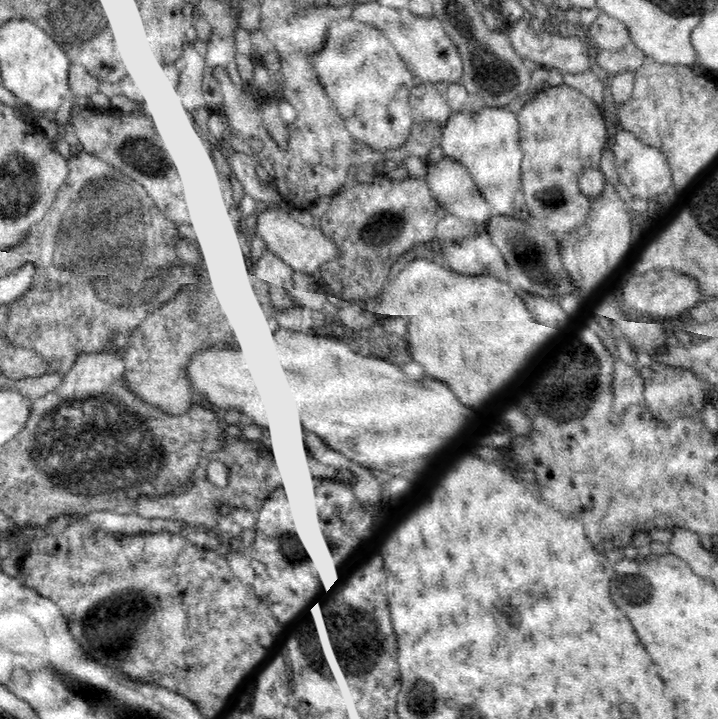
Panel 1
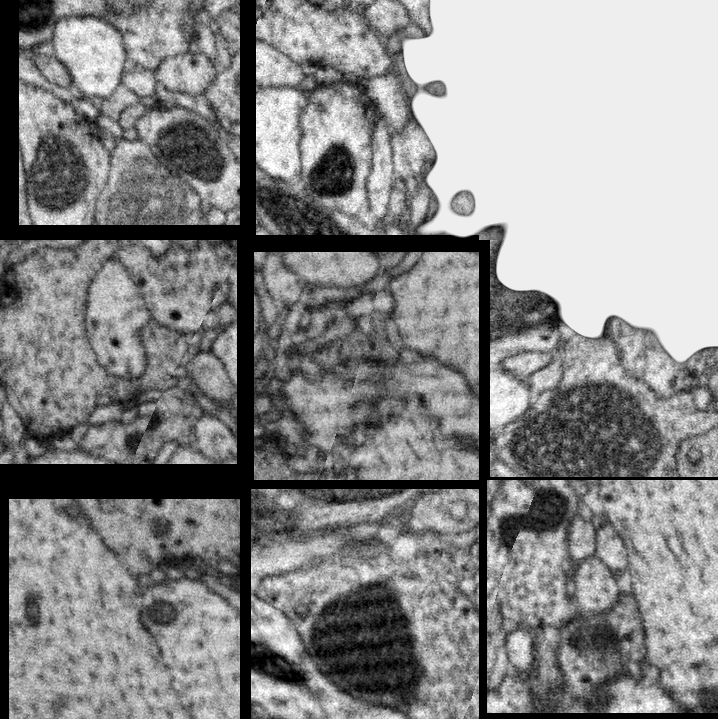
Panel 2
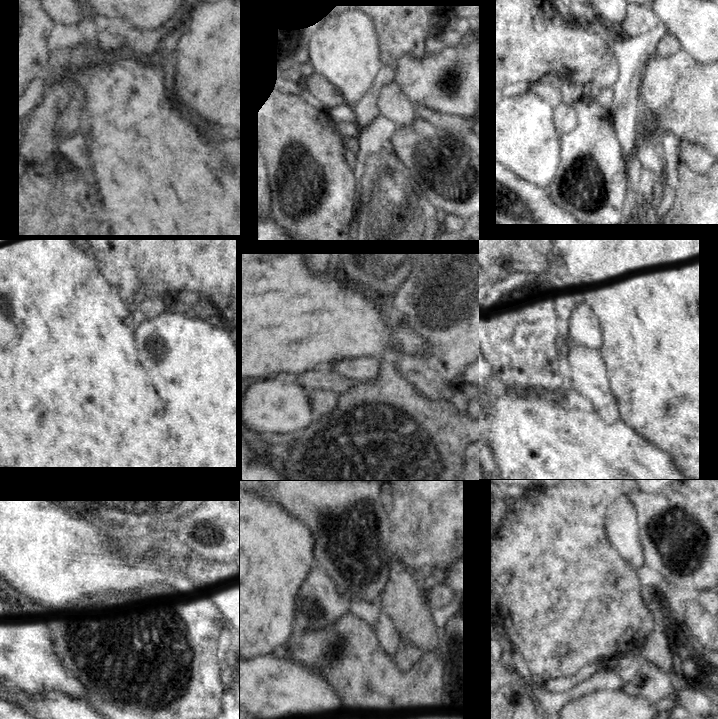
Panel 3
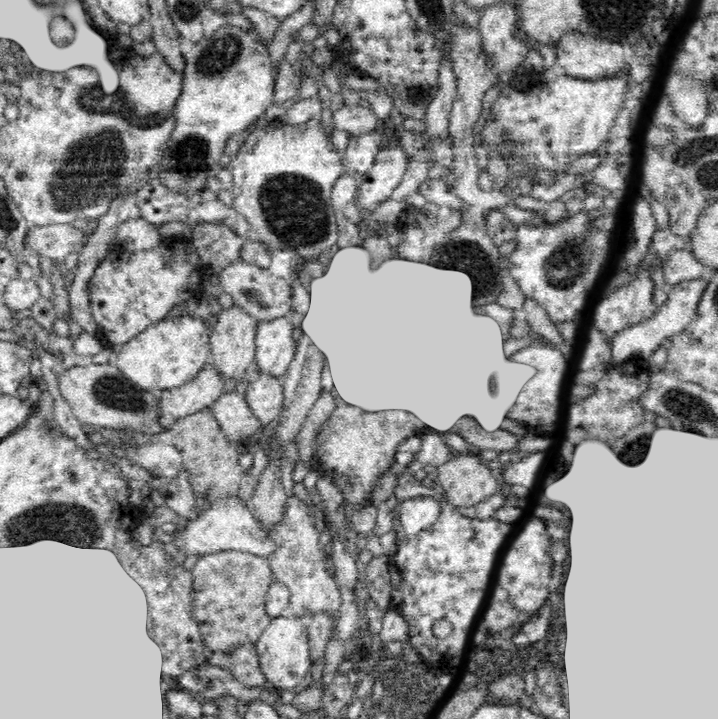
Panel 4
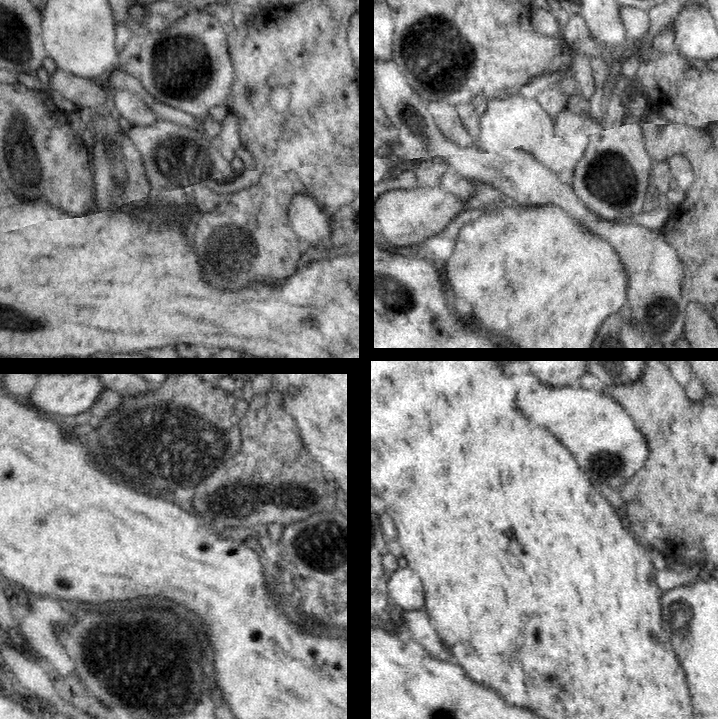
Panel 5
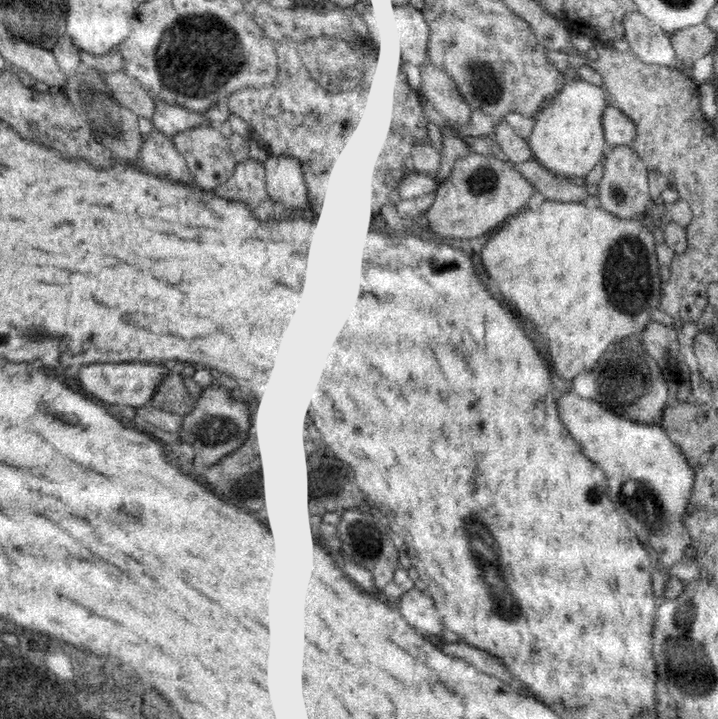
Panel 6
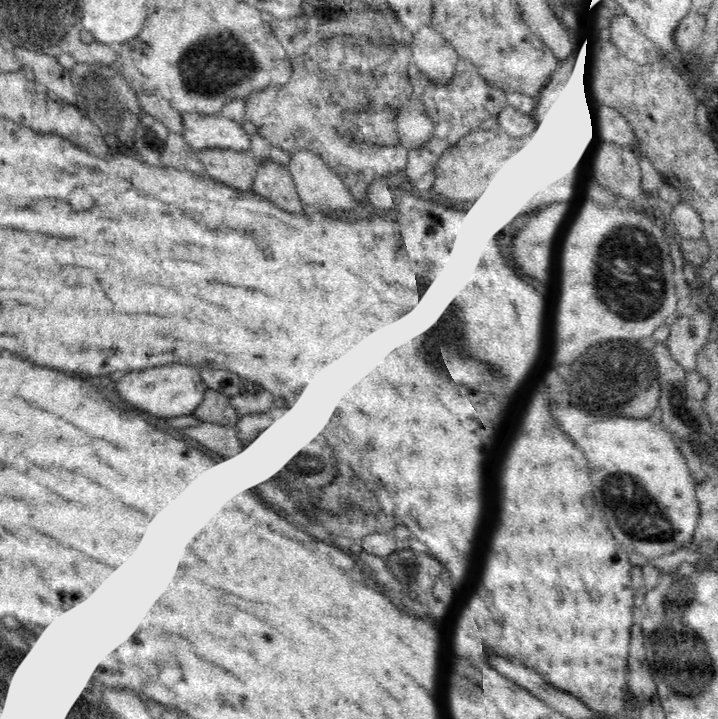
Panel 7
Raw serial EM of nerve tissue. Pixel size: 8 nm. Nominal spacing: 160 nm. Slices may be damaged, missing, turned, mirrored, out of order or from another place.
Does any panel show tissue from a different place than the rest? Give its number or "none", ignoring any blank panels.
4

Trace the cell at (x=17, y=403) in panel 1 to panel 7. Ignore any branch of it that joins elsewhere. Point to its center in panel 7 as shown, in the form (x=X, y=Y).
(x=166, y=392)

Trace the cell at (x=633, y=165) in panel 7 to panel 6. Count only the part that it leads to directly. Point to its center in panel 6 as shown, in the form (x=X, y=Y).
(x=624, y=190)

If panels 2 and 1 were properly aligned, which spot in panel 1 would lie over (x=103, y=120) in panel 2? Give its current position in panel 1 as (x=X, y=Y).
(x=60, y=128)

